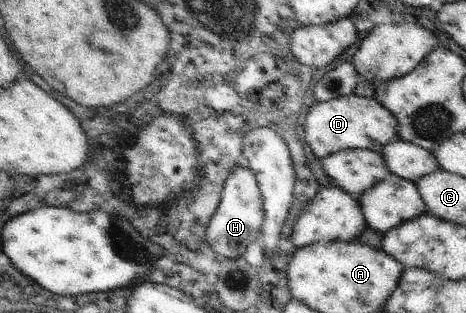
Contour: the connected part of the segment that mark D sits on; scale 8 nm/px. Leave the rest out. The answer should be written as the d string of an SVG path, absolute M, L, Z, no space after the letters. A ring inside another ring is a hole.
M352 93L322 102L309 101L306 110L306 144L319 161L344 149L368 149L381 153L392 139L397 138L398 120L374 97L366 98Z

